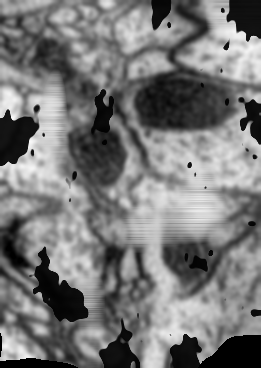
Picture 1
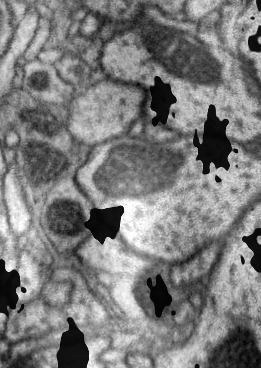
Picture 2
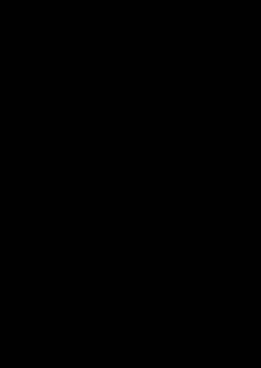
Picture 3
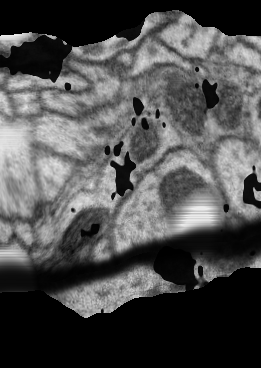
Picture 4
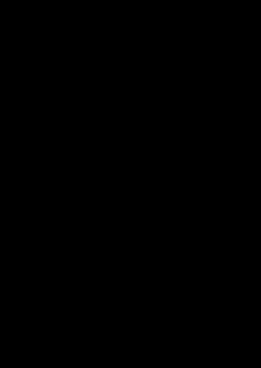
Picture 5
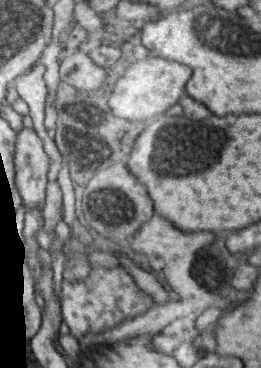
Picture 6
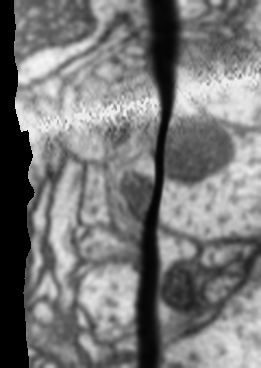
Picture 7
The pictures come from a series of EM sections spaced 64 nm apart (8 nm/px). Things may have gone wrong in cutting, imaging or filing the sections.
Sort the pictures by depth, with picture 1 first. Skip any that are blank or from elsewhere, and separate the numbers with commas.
1, 7, 6, 2, 4

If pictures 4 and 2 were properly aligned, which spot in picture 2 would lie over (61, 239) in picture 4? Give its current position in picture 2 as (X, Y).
(149, 316)

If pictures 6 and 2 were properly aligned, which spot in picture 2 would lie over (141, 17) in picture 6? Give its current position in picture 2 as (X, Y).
(102, 32)

